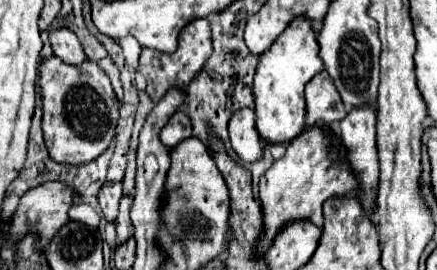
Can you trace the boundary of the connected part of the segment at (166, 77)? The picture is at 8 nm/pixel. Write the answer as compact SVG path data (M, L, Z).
M195 19L191 21L179 35L179 45L177 51L167 55L167 53L159 53L153 49L143 49L141 57L139 57L139 73L147 79L147 95L153 101L159 101L169 89L185 89L189 85L189 81L203 69L205 61L211 55L211 27L207 19Z

